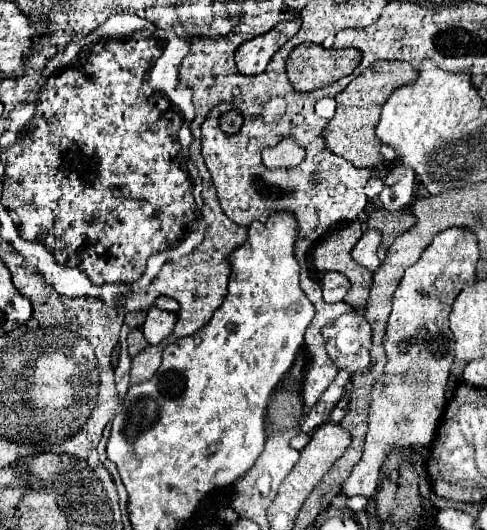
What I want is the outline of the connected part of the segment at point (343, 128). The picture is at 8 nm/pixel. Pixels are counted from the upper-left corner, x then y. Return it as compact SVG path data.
M376 61L372 67L368 67L360 77L356 77L340 95L336 95L338 109L334 119L324 131L326 147L338 155L350 161L356 167L376 167L384 159L380 155L380 139L376 139L376 123L382 111L382 103L388 101L388 97L402 87L404 83L412 83L418 79L418 71L404 63L404 61Z

